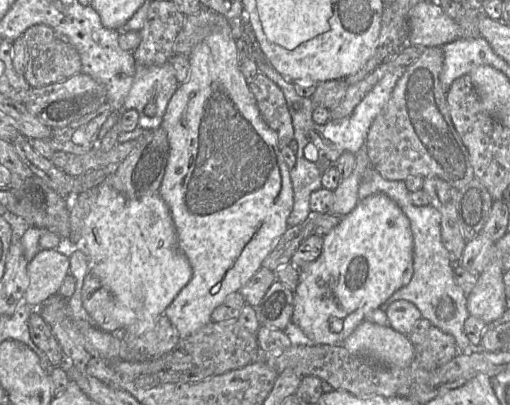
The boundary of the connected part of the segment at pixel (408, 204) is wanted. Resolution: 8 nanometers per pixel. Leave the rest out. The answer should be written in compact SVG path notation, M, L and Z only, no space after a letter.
M370 165L363 175L358 188L359 200L370 195L382 193L398 204L410 221L413 235L413 276L409 284L396 291L379 308L384 312L395 301L407 300L412 302L420 311L422 317L431 322L434 327L454 337L458 355L469 355L475 352L477 346L472 346L464 333L464 323L470 314L467 310L467 296L455 283L453 266L449 253L441 240L441 214L432 205L416 206L410 198L410 191L402 180L387 180Z

